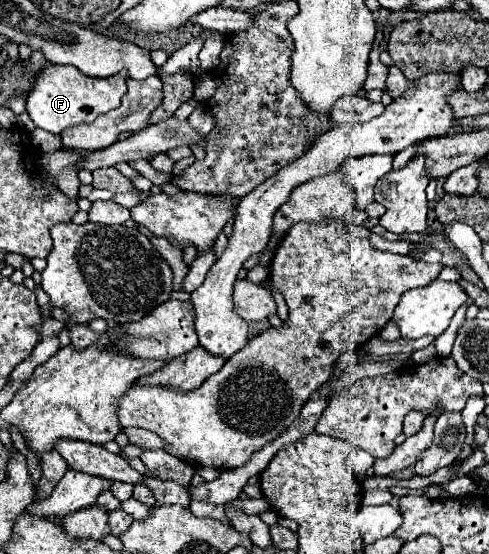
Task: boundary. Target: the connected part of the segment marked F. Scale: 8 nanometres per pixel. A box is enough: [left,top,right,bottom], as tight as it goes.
[26,65,128,135]

